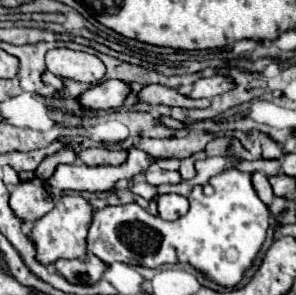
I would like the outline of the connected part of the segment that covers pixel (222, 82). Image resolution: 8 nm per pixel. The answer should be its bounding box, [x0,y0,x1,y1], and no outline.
[187,76,233,98]

